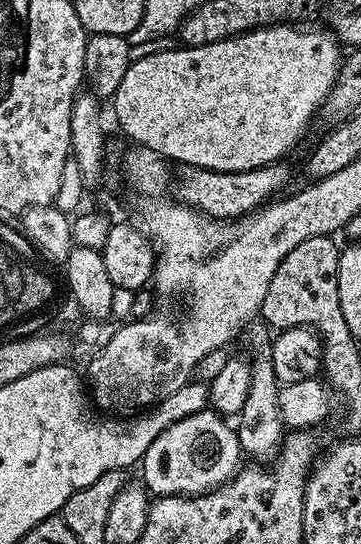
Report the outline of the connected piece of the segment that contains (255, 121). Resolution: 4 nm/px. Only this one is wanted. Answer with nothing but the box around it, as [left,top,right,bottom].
[112,22,344,172]

